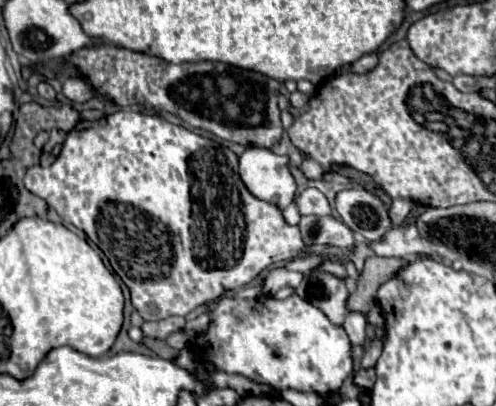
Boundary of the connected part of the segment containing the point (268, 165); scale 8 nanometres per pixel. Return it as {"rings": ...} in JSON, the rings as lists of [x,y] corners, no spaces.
{"rings":[[[252,145],[240,155],[240,177],[248,191],[268,203],[286,207],[296,193],[296,181],[288,169],[288,157]]]}

